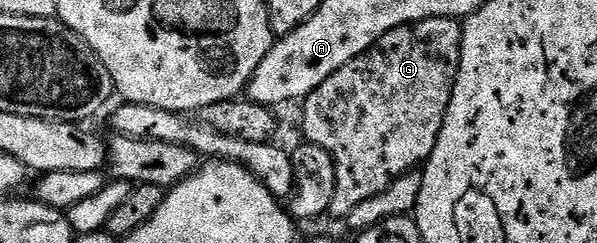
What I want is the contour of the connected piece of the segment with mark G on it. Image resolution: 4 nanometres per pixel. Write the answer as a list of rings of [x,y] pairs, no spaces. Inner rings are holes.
[[[455,18],[418,20],[414,24],[394,28],[394,32],[386,32],[386,36],[382,36],[382,40],[378,40],[373,46],[366,48],[366,52],[362,52],[362,56],[354,56],[354,60],[350,60],[350,64],[342,64],[342,68],[338,68],[338,72],[334,72],[334,76],[322,80],[322,84],[318,84],[318,88],[314,88],[314,92],[310,92],[308,97],[303,99],[304,111],[300,114],[300,130],[304,133],[303,141],[314,144],[318,148],[326,148],[326,152],[330,152],[330,156],[336,162],[334,200],[330,200],[328,209],[328,214],[331,217],[346,220],[350,216],[350,212],[354,212],[354,208],[358,208],[358,204],[362,204],[362,200],[370,200],[370,196],[378,196],[378,192],[386,192],[386,188],[390,188],[390,184],[394,184],[394,180],[398,180],[398,176],[423,167],[427,162],[430,152],[434,152],[434,144],[438,144],[438,132],[442,132],[442,124],[446,120],[446,112],[450,108],[450,100],[454,96],[454,84],[458,80],[458,68],[462,60],[463,35],[464,27]]]

